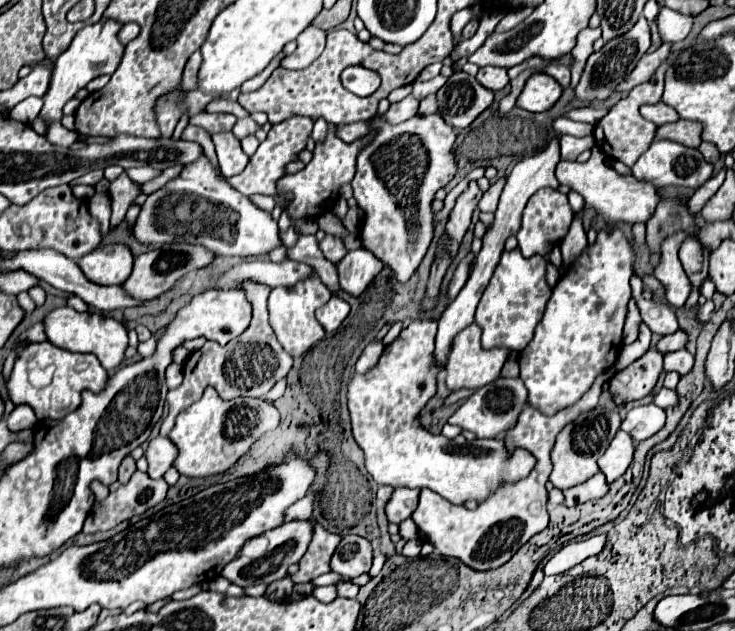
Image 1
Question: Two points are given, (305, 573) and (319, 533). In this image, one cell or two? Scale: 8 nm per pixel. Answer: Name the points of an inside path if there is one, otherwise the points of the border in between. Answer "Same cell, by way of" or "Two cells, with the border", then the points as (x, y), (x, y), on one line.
Same cell, by way of (316, 553)

